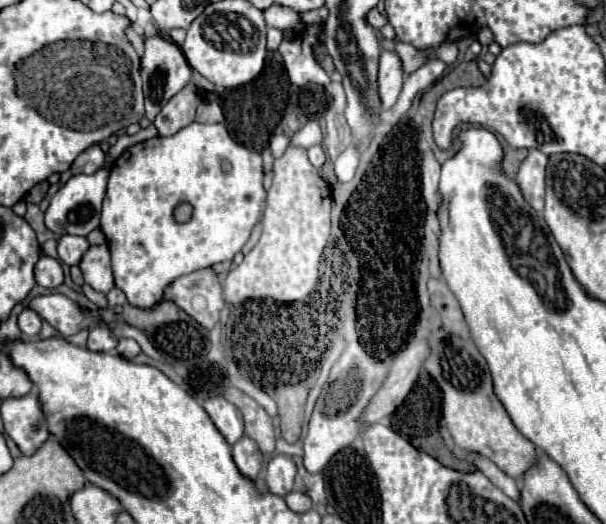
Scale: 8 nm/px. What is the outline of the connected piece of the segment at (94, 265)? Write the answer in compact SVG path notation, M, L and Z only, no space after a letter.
M105 244L101 246L91 246L87 254L81 258L79 268L83 270L85 282L97 290L97 292L109 292L113 284L113 274L111 274L111 262L109 262L109 250Z

